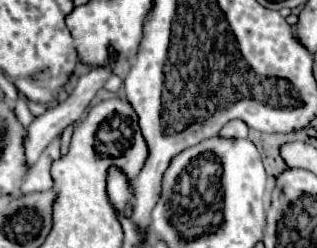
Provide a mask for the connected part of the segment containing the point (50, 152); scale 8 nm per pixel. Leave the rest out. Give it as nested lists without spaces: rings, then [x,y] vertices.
[[[59,138],[45,148],[41,158],[31,166],[29,174],[21,182],[19,192],[21,194],[31,194],[31,192],[41,192],[53,188],[53,178],[51,178],[51,164],[59,158]]]

